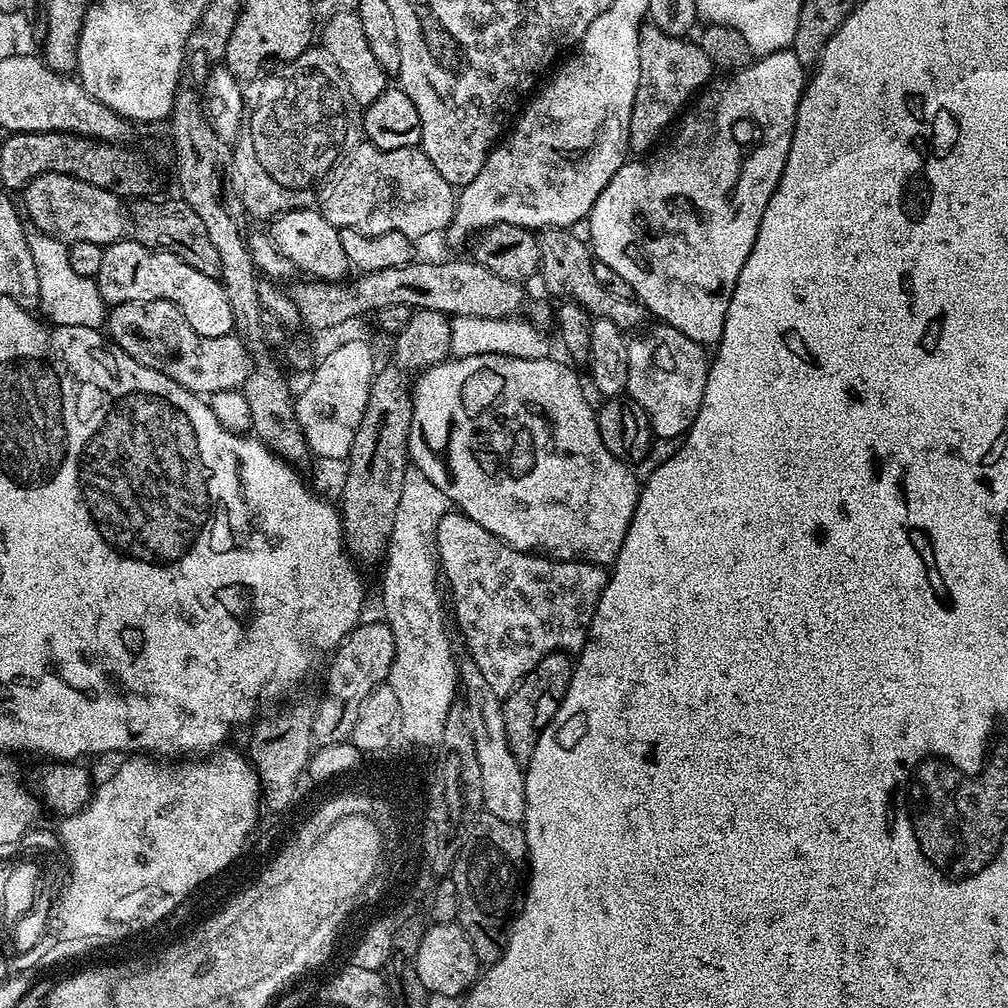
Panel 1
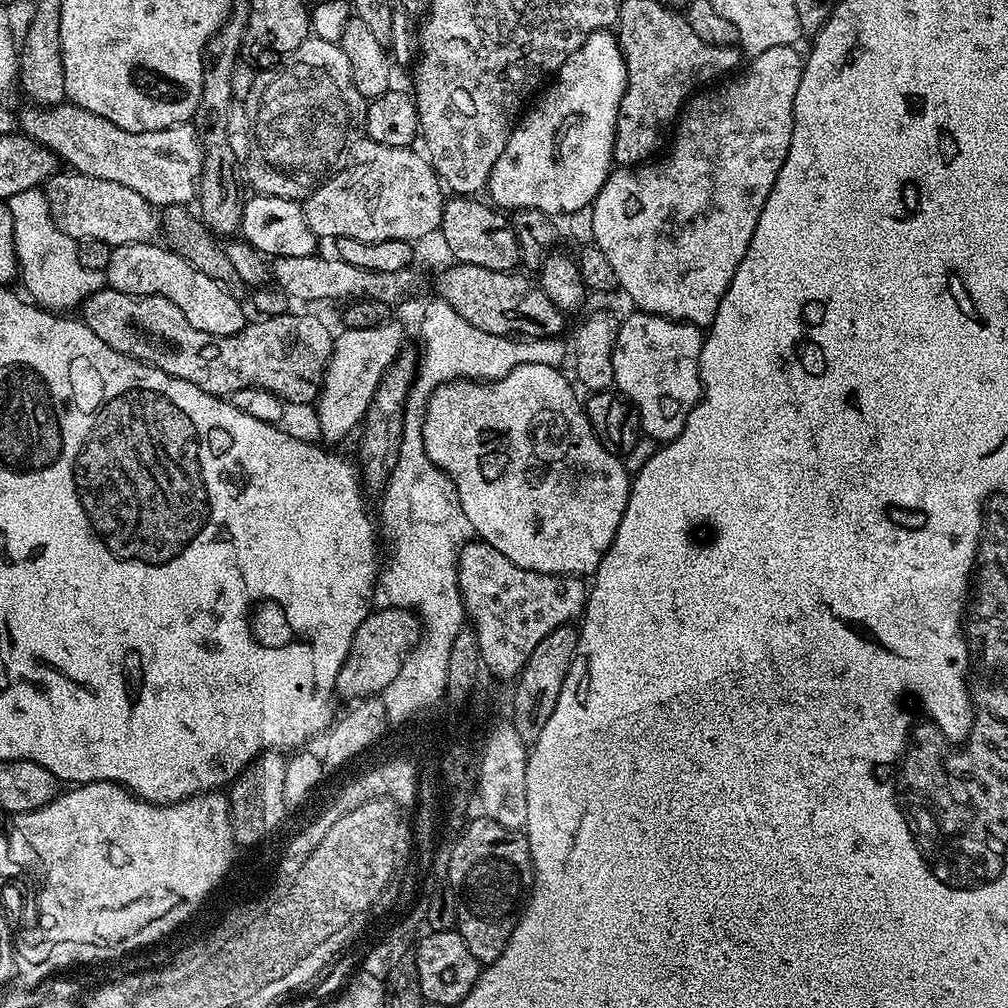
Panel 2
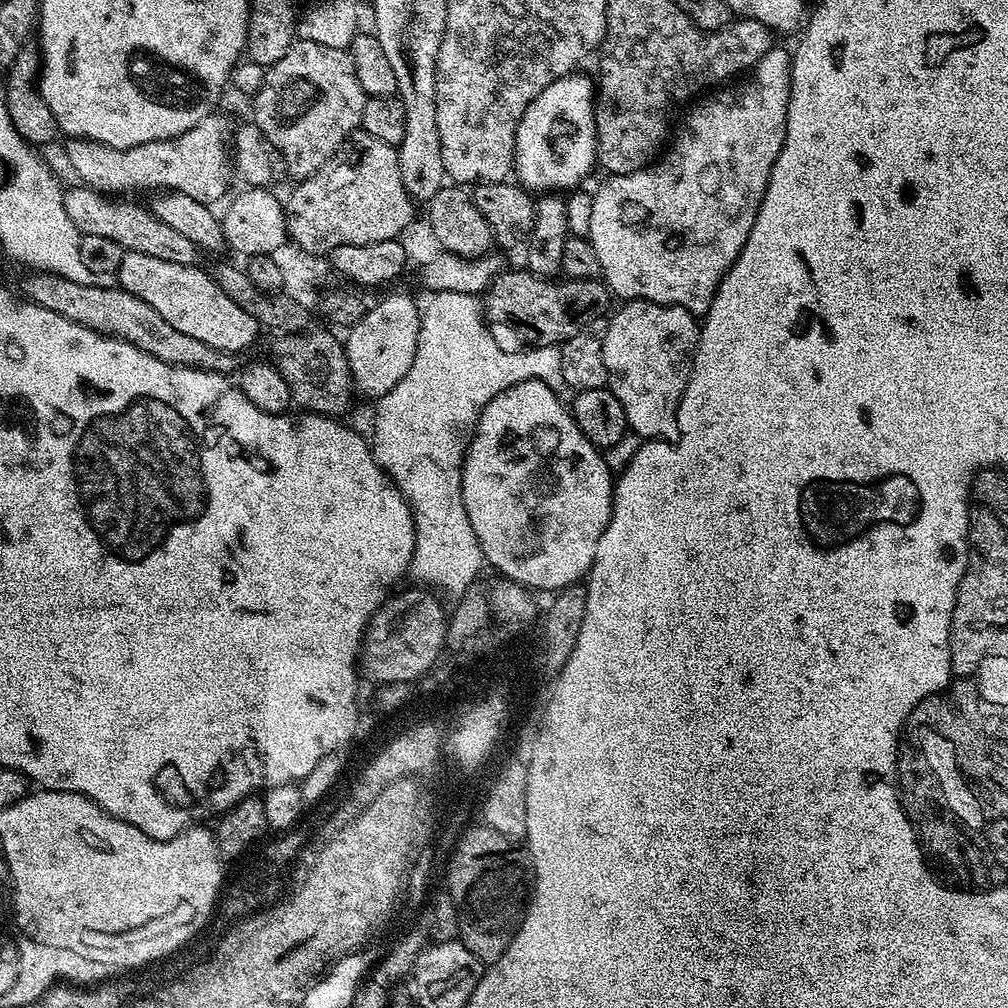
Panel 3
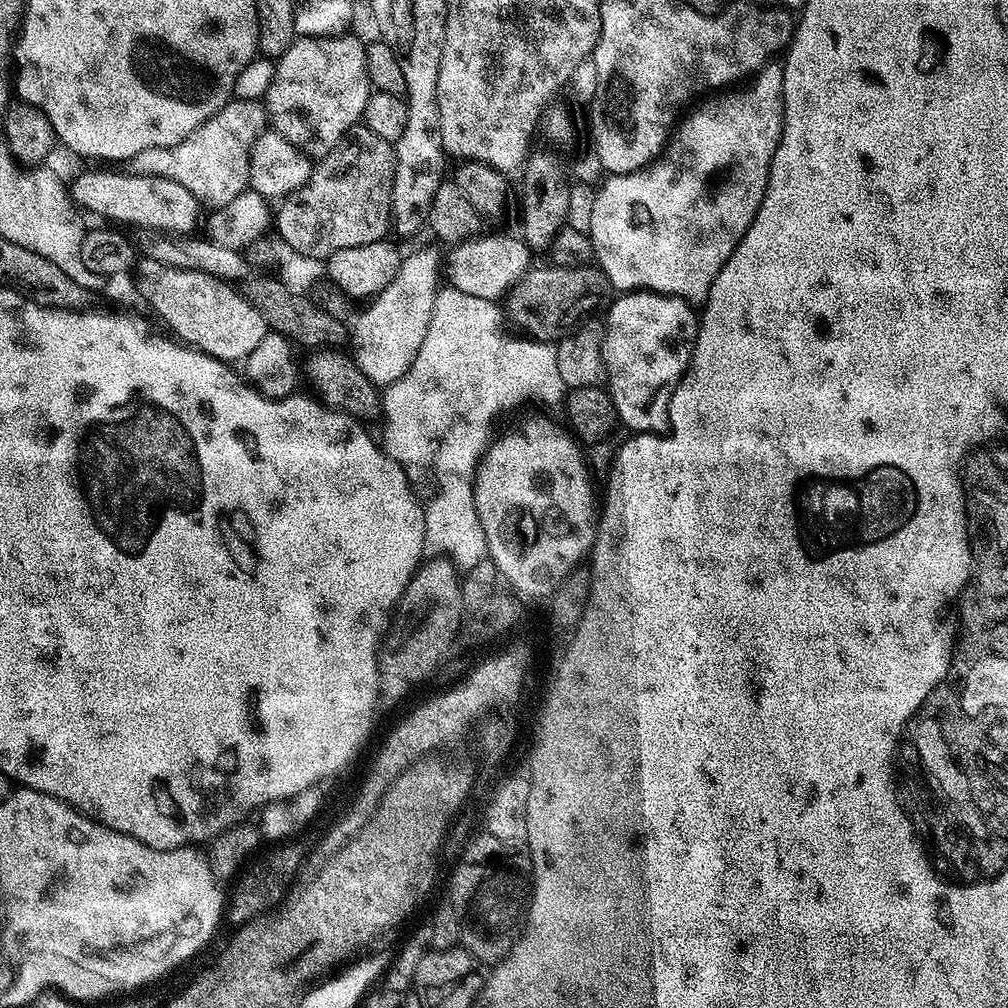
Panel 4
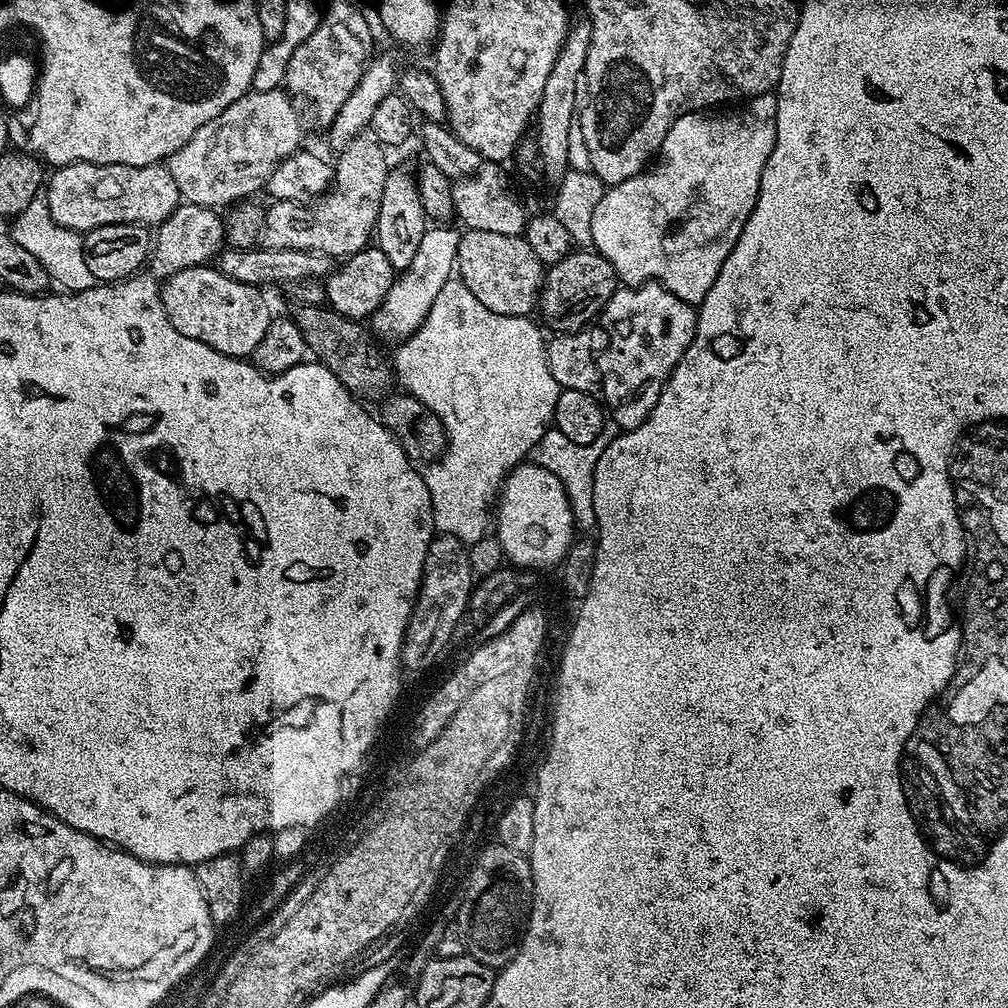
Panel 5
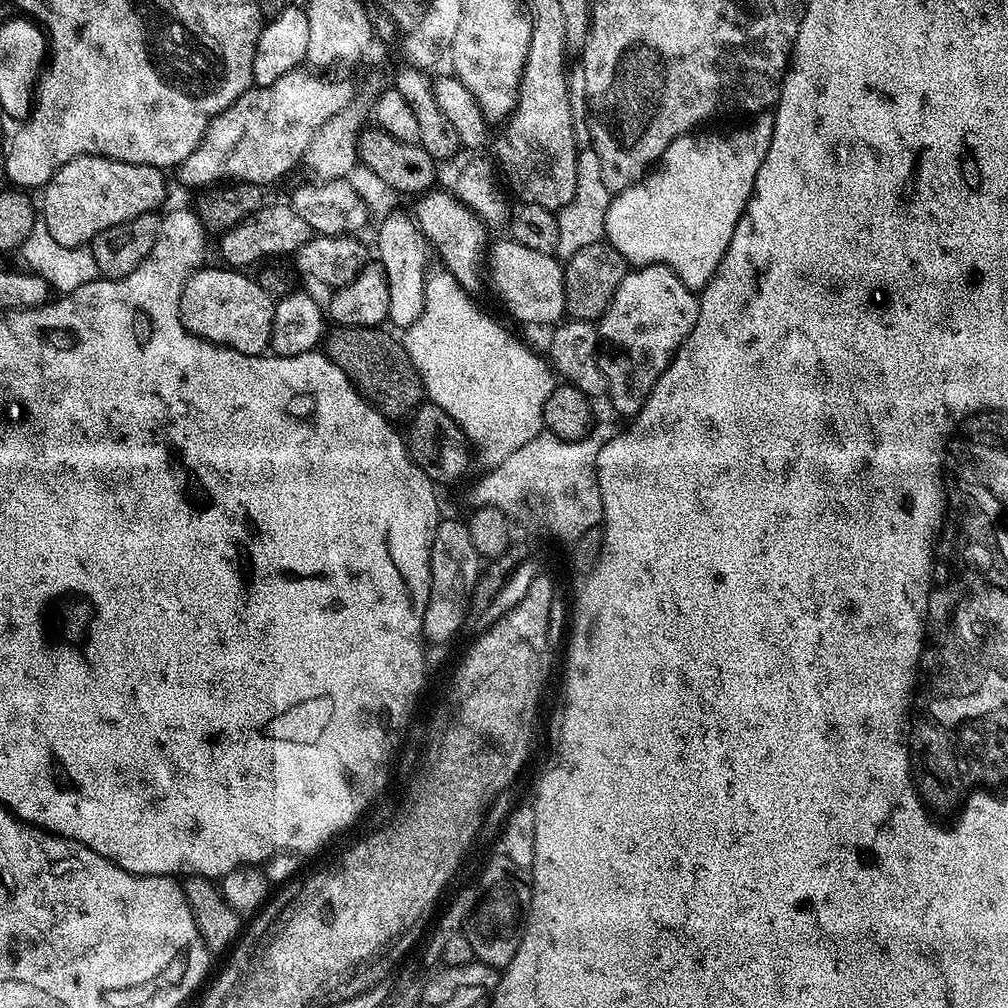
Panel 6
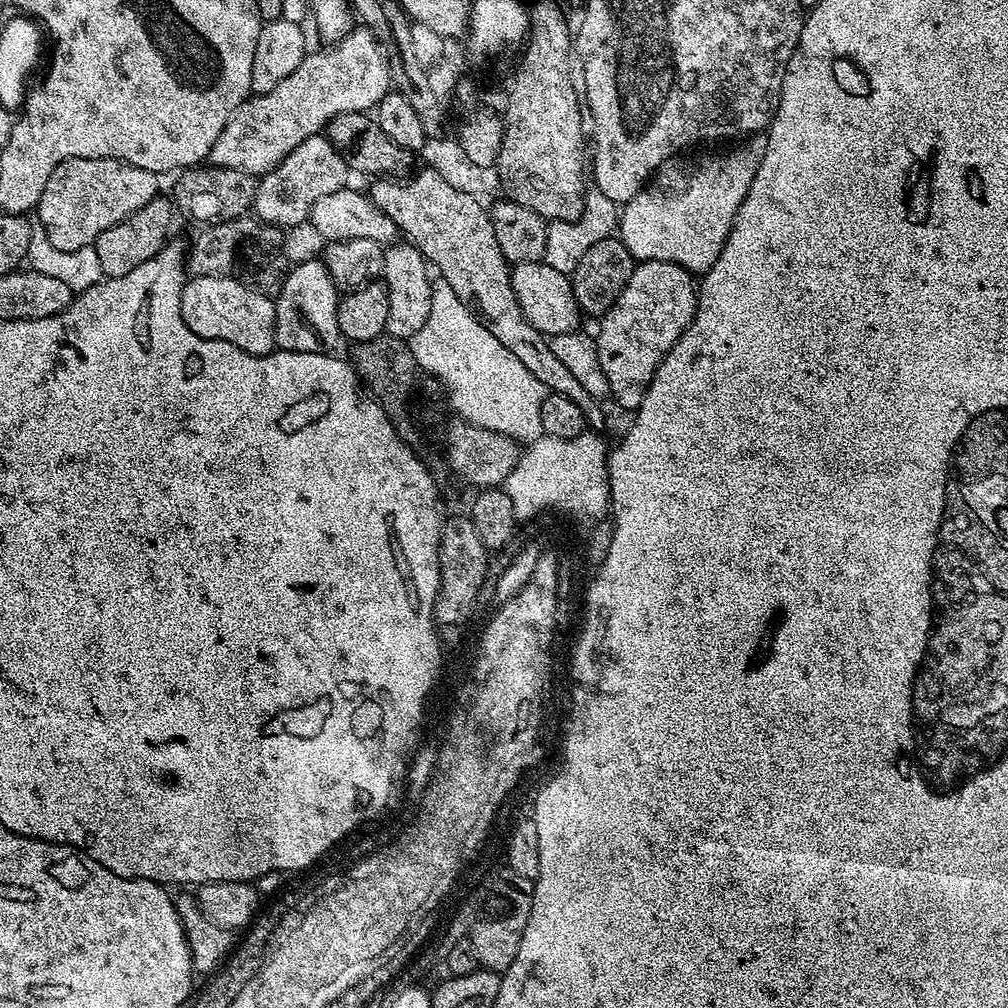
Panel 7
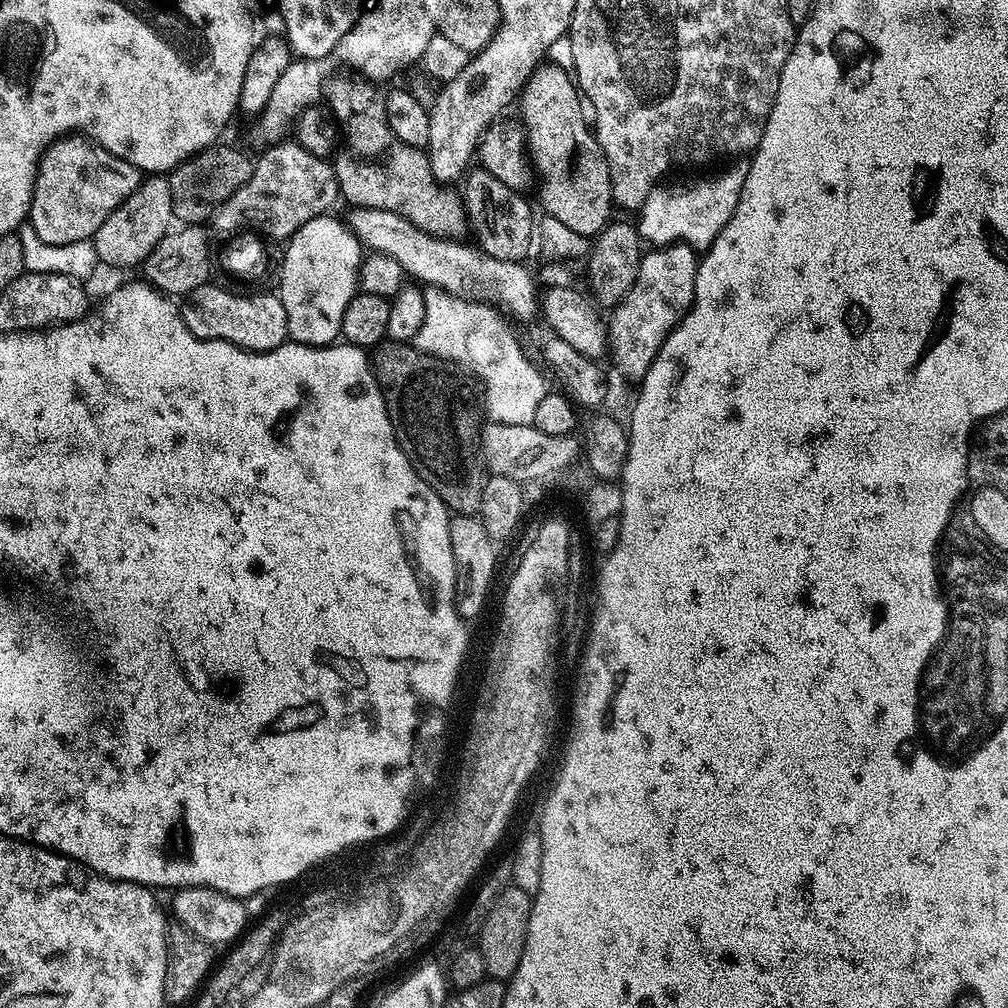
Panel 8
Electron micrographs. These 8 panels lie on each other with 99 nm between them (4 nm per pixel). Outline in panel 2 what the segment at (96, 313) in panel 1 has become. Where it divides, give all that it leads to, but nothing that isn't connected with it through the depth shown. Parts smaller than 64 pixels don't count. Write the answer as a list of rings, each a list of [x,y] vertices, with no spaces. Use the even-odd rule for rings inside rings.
[[[43,187],[22,190],[22,194],[14,194],[6,203],[14,222],[18,280],[24,283],[23,291],[39,307],[57,314],[68,314],[71,308],[79,309],[90,294],[106,286],[105,273],[86,270],[86,266],[78,262],[78,242],[58,230]]]

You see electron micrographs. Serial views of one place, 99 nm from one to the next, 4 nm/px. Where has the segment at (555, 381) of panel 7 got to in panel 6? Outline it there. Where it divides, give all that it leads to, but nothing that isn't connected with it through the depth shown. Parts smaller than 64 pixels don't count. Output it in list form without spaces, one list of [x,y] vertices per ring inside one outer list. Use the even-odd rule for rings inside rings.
[[[448,190],[427,192],[421,195],[415,204],[414,219],[427,243],[433,249],[436,247],[436,252],[440,255],[441,262],[444,263],[441,265],[465,290],[478,287],[480,280],[482,284],[482,261],[485,259],[486,245],[489,243],[487,236],[489,233],[486,231],[484,222]]]

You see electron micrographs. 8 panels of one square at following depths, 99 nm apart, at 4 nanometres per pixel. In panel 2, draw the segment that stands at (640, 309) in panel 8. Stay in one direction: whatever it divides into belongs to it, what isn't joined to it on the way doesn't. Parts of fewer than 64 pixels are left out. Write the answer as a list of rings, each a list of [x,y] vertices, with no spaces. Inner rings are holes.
[[[639,310],[633,316],[620,320],[620,329],[614,342],[614,378],[615,391],[627,398],[636,407],[640,416],[640,431],[652,436],[659,442],[675,440],[688,421],[688,415],[696,407],[702,395],[700,383],[700,352],[704,349],[704,336],[694,324],[685,324],[683,320],[668,320],[664,316],[654,316]]]

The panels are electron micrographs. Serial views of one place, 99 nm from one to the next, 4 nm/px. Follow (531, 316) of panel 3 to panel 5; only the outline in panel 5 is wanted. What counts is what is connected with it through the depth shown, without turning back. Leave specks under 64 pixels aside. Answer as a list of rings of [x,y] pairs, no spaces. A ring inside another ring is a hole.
[[[573,250],[562,262],[551,265],[547,269],[544,283],[540,289],[538,312],[544,315],[544,320],[553,329],[553,333],[574,332],[591,325],[593,320],[603,311],[606,302],[613,296],[618,287],[618,277],[613,266],[605,256],[595,250]]]

